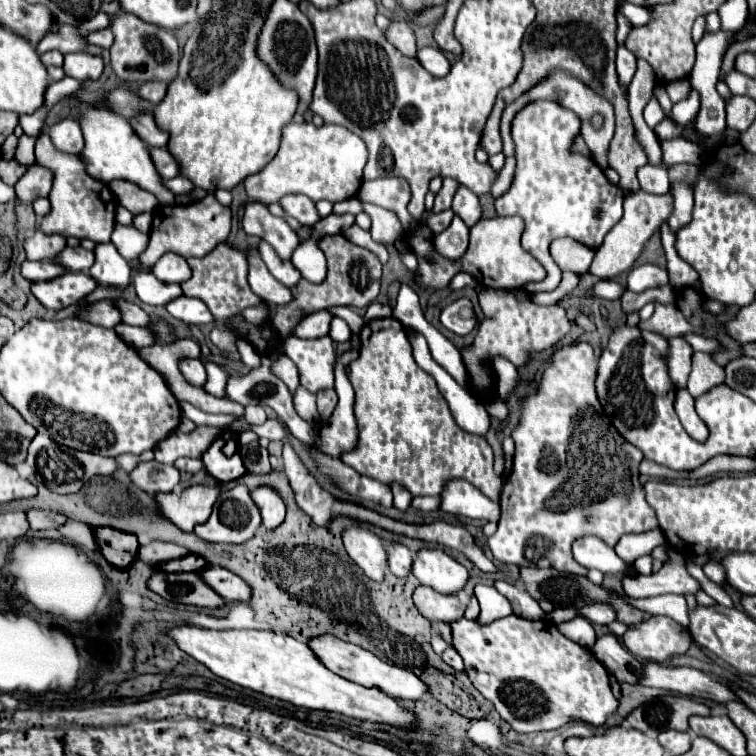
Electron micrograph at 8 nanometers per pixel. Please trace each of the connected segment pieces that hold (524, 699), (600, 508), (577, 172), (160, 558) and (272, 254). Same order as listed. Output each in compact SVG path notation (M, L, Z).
M518 615L496 619L490 625L480 625L476 621L458 619L450 623L452 627L452 647L464 659L466 673L472 685L494 703L496 711L510 727L518 733L550 731L558 729L570 721L586 721L592 725L604 725L604 721L616 711L618 701L610 691L608 671L592 655L590 649L564 637L552 619L528 621Z
M572 343L552 353L548 369L542 373L538 393L528 395L520 403L520 421L512 431L516 451L514 469L504 483L500 505L502 517L498 531L488 539L492 555L502 563L518 567L552 567L560 573L586 576L588 570L572 557L572 543L584 535L598 535L606 545L614 547L626 533L644 533L658 529L656 513L644 499L638 465L644 459L640 449L632 447L612 427L596 397L596 369L598 361L590 343Z
M532 101L512 119L512 139L516 171L512 187L494 201L500 217L520 215L526 221L522 245L532 253L548 271L548 277L538 283L522 285L522 291L534 295L538 291L554 291L560 283L560 267L550 257L550 243L558 237L572 237L574 241L598 249L606 233L622 217L624 193L612 185L604 171L578 151L572 151L572 143L580 133L580 119L570 109L556 101Z
M150 543L150 545L142 545L138 549L138 559L142 559L144 563L156 567L156 565L162 565L164 561L172 561L176 557L186 557L190 551L182 545L176 545L176 543Z
M260 241L260 243L258 243L258 249L260 249L260 255L262 255L268 271L270 271L280 283L284 283L286 287L292 287L292 285L296 285L296 283L300 281L300 277L302 277L300 271L298 271L290 261L280 259L280 257L276 255L276 251L274 251L268 243Z

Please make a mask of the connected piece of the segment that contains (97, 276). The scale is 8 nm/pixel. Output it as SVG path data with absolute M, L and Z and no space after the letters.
M112 243L98 245L94 253L96 263L90 269L90 277L102 287L116 287L124 291L130 285L130 263L118 253Z

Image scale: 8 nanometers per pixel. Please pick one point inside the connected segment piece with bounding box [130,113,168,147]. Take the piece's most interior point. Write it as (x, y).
(144, 124)

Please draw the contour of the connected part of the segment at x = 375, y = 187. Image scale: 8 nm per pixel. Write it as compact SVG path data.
M380 177L380 179L364 181L358 193L358 199L364 203L380 205L380 207L388 205L388 209L392 209L400 217L406 233L418 225L418 221L406 209L410 201L410 187L402 177Z

